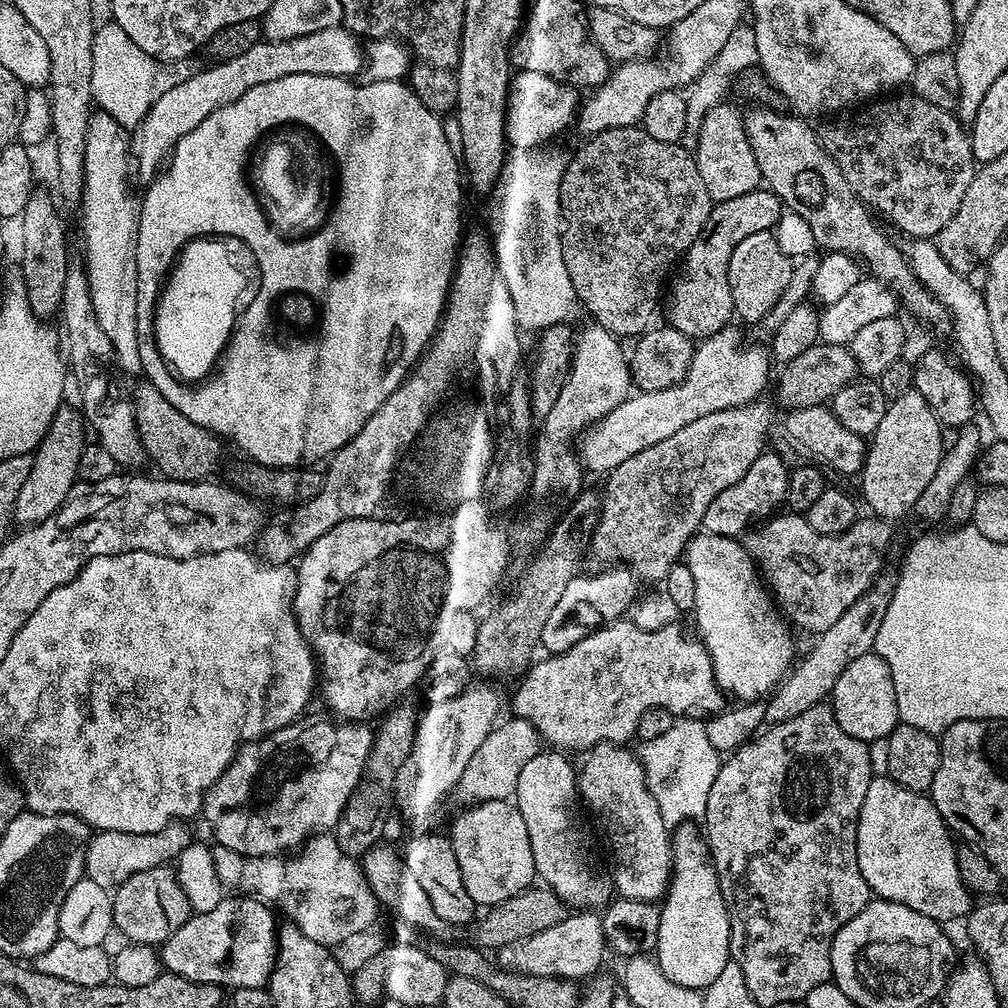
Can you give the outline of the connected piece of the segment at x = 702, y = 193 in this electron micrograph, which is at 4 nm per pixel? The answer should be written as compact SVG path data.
M643 126L631 128L608 128L605 132L597 132L595 136L585 139L585 144L567 161L564 177L560 180L560 210L558 213L558 230L562 234L562 258L566 258L566 270L572 279L576 291L576 299L593 316L599 327L607 330L617 338L632 336L641 337L653 323L652 315L656 312L656 303L660 300L660 291L664 288L664 279L668 271L677 267L684 253L702 234L706 222L712 213L713 200L706 194L706 186L702 186L702 174L698 174L695 155L683 147L683 143L658 142L658 138L650 138Z

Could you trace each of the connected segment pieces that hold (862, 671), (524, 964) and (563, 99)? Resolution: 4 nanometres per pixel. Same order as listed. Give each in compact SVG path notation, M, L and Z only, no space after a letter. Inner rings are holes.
M868 653L846 666L830 695L830 707L838 726L852 738L867 744L885 741L900 722L897 694L894 691L893 674L880 655Z
M580 910L538 934L502 946L498 949L498 964L501 969L522 975L554 976L580 982L603 965L600 963L604 960L604 952L606 941L601 917L595 911Z
M534 70L517 71L508 82L508 105L504 115L505 141L517 152L533 150L539 144L546 143L551 136L566 131L571 124L573 127L581 103L581 93L568 84Z

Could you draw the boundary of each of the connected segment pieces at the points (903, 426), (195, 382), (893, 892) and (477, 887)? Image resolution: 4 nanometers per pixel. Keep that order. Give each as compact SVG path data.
M914 388L889 403L886 414L882 416L882 421L878 424L878 430L870 438L865 453L864 468L860 473L860 479L862 479L860 486L864 500L872 508L871 513L875 517L896 522L896 519L906 514L908 516L913 511L914 504L924 492L926 485L934 478L946 449L944 443L942 444L942 431L944 430L941 422L927 405L926 398L918 394Z
M222 234L218 237L199 236L198 238L185 238L182 246L177 247L177 253L171 262L165 267L165 272L161 273L161 279L154 293L154 302L151 302L150 322L146 325L148 335L147 345L151 346L156 352L156 356L166 362L173 376L177 379L177 387L185 390L198 390L212 384L214 378L218 378L218 361L223 357L228 341L232 339L232 333L236 330L237 322L250 311L250 302L258 294L258 290L263 289L263 275L261 273L260 257L257 256L248 241L239 238L235 234Z
M887 774L873 775L870 786L866 786L866 798L862 798L856 839L858 870L862 870L862 878L866 878L873 897L910 906L910 910L918 910L918 914L927 916L963 917L966 912L964 896L969 891L962 882L962 874L958 874L957 845L952 844L952 840L954 836L948 824L925 793L910 790Z
M504 802L499 805L500 812L472 812L476 810L464 810L460 817L452 824L452 832L450 831L450 839L452 841L452 849L454 850L454 858L458 858L458 870L462 870L462 882L466 886L466 894L470 894L473 905L491 906L506 902L506 898L514 898L519 892L533 887L534 881L537 879L536 867L534 866L534 854L530 851L530 834L526 834L526 822L522 822L522 814L516 809L515 803Z

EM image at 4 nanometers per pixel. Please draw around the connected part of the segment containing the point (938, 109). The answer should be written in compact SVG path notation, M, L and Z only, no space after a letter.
M888 94L883 98L873 99L855 110L845 111L843 114L824 122L829 122L829 124L819 125L820 145L824 147L826 154L830 154L830 158L834 158L838 170L842 170L842 178L846 178L846 182L850 182L854 194L863 204L868 205L873 213L879 214L881 212L898 231L904 232L902 234L905 237L936 238L958 210L958 206L962 203L963 195L966 194L967 187L970 186L971 180L977 172L978 161L972 156L972 137L966 131L965 125L961 124L959 119L949 109L942 106L934 106L934 102L926 102L926 98L915 94L907 94L908 96L896 95L900 94Z

